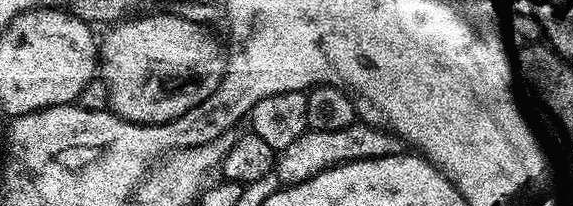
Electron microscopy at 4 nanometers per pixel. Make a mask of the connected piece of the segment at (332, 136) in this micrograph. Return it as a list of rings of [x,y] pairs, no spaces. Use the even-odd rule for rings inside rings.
[[[355,124],[339,130],[307,130],[300,136],[300,140],[292,140],[292,144],[288,144],[288,148],[284,148],[277,155],[276,177],[283,187],[295,186],[332,166],[341,166],[343,162],[387,158],[393,154],[401,154],[403,150],[404,143],[401,138],[365,124]]]

